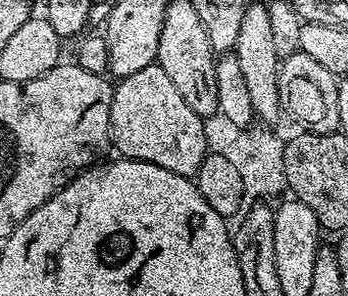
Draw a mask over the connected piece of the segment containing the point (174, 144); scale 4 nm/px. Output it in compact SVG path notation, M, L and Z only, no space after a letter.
M157 63L144 67L144 71L136 71L136 75L121 78L114 85L110 132L113 148L118 148L123 158L156 163L156 167L164 167L164 171L176 171L176 175L193 178L208 152L206 125L207 122L196 115L188 103L184 103L184 95L180 95L180 91L176 91L176 83L168 79L168 71L161 69Z

